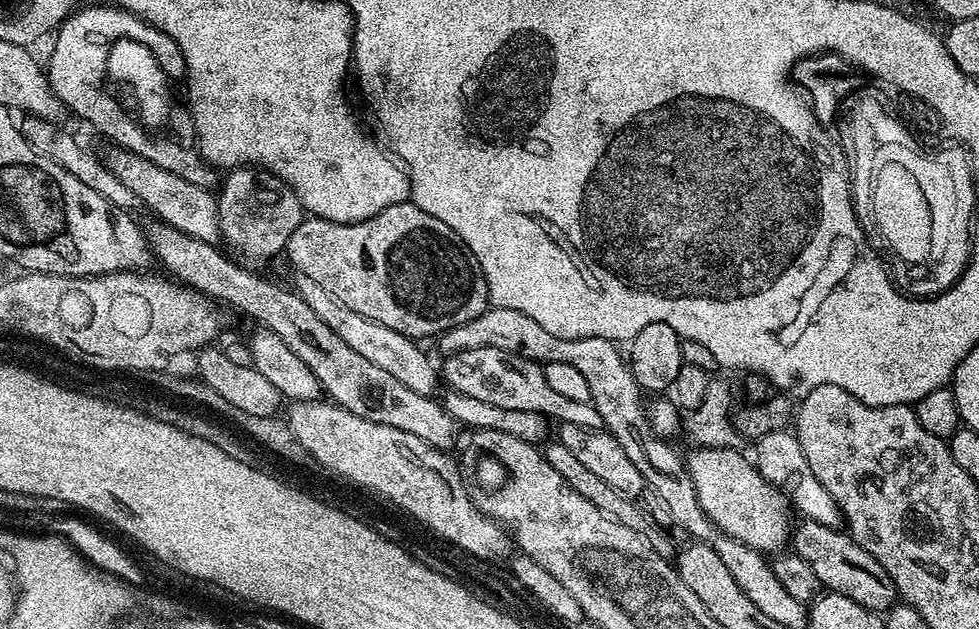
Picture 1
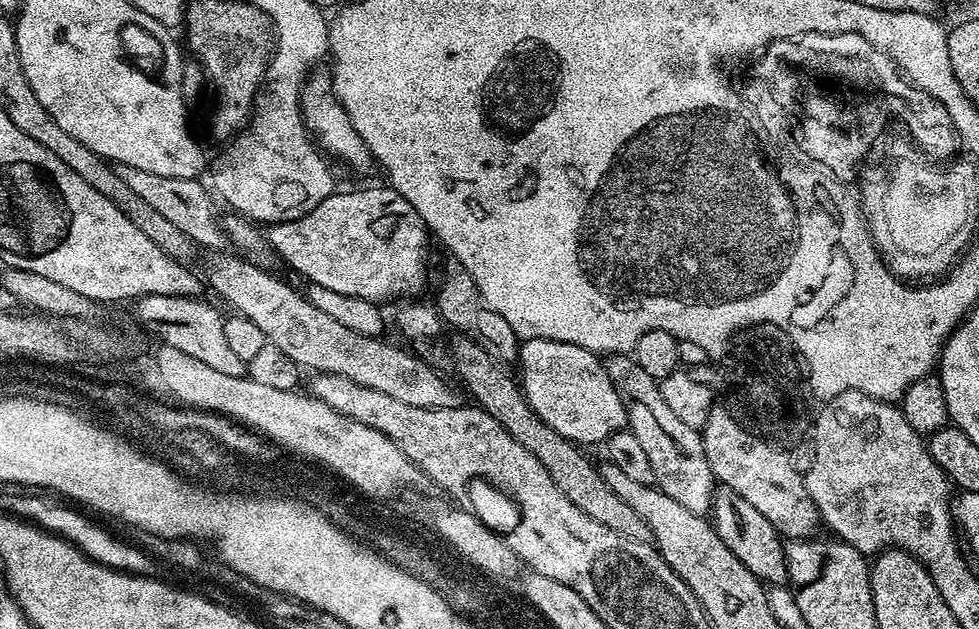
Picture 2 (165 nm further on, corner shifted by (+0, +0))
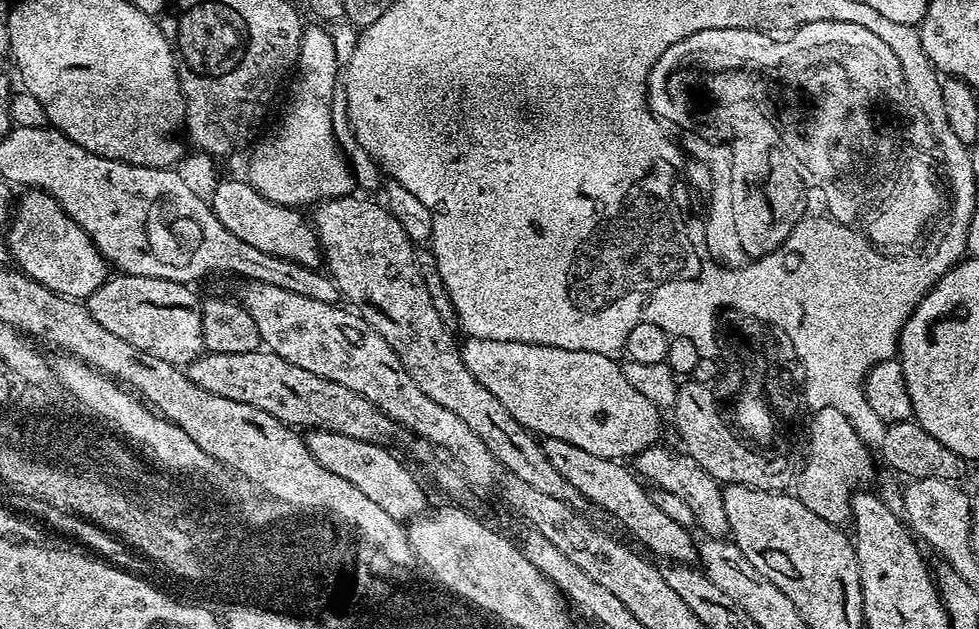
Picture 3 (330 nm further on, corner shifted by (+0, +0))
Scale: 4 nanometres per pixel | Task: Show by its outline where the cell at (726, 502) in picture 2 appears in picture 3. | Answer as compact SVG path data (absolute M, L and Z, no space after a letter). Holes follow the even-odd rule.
M653 446L642 450L634 457L634 472L645 485L653 489L669 491L681 498L690 506L695 520L695 527L701 528L708 538L724 538L729 535L728 519L726 518L726 506L724 505L724 493L720 481L706 474L694 458L690 458L683 451L671 452L668 448Z

